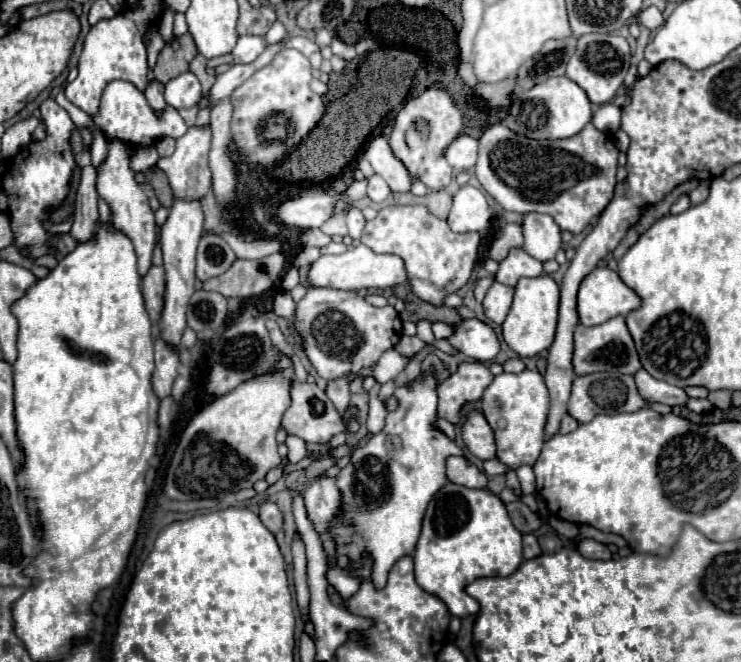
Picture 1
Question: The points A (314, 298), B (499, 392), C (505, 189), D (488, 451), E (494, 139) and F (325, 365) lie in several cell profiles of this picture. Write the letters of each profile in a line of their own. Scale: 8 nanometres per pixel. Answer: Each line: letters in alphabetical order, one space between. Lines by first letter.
A F
B
C E
D

